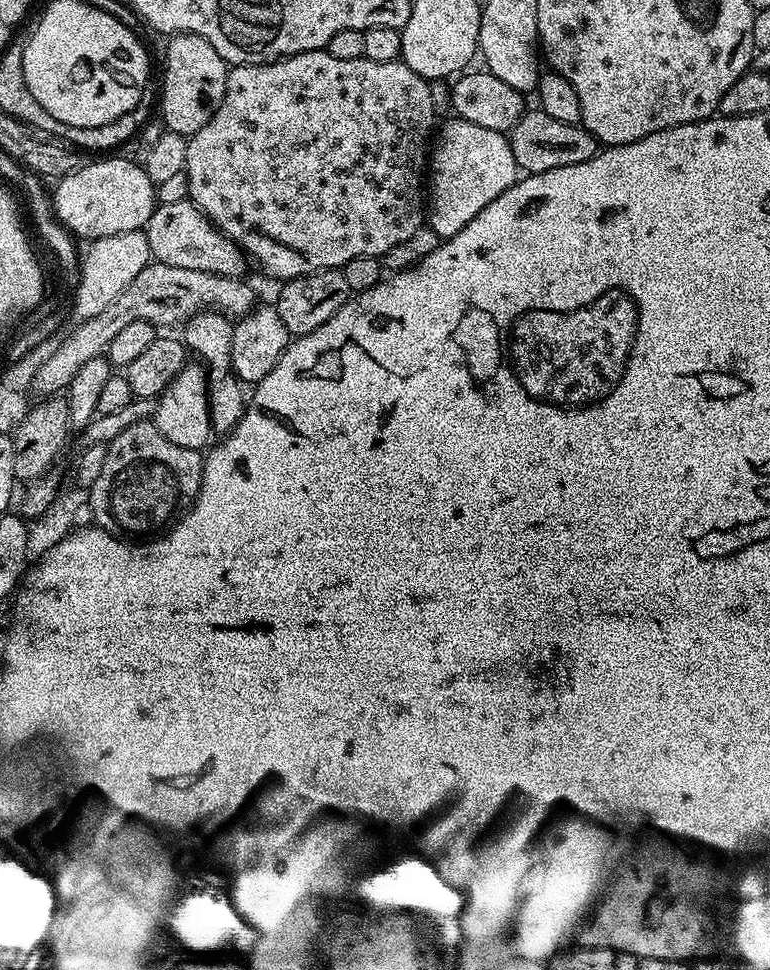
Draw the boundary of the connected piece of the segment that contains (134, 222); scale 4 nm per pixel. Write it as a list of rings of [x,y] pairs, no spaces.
[[[112,154],[107,158],[96,158],[93,164],[81,163],[70,175],[59,177],[55,181],[56,189],[51,189],[50,197],[52,209],[57,220],[68,229],[69,232],[81,241],[91,242],[98,238],[106,238],[110,234],[122,234],[123,232],[138,232],[147,225],[152,217],[158,197],[157,185],[146,174],[144,165],[127,161],[124,155]]]

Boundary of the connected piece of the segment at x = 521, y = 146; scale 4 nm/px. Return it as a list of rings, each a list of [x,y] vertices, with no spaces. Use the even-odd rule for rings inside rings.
[[[539,110],[525,111],[518,123],[512,128],[512,131],[507,133],[507,137],[510,150],[514,154],[516,167],[524,174],[558,170],[558,166],[575,166],[578,162],[586,162],[590,158],[594,158],[598,151],[598,141],[580,124],[558,122],[558,118],[550,118],[550,114]]]

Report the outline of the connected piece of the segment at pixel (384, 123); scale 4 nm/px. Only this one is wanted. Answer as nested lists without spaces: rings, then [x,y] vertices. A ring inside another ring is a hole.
[[[321,50],[319,52],[299,52],[293,56],[282,56],[278,60],[270,60],[266,64],[237,64],[229,67],[228,77],[226,78],[226,94],[222,98],[222,102],[218,106],[218,110],[210,118],[210,122],[206,122],[206,126],[202,126],[202,130],[198,130],[192,136],[187,137],[188,149],[186,150],[186,166],[183,175],[188,176],[188,192],[193,204],[216,225],[220,231],[225,232],[235,244],[239,244],[240,251],[245,257],[254,259],[260,263],[260,268],[268,276],[273,276],[276,282],[285,280],[293,280],[299,276],[308,276],[312,272],[323,272],[325,268],[334,268],[340,270],[344,264],[350,262],[354,258],[362,258],[363,256],[375,256],[383,258],[390,250],[394,250],[394,246],[398,246],[398,242],[406,242],[406,238],[412,237],[419,228],[425,227],[426,224],[426,161],[430,156],[430,141],[433,139],[434,131],[432,127],[436,124],[436,112],[438,106],[432,97],[432,84],[425,77],[414,74],[414,70],[410,70],[410,66],[406,66],[400,60],[391,60],[390,62],[370,62],[366,59],[347,60],[346,58],[334,58],[327,52]],[[260,232],[264,236],[269,236],[272,240],[260,240]]]

